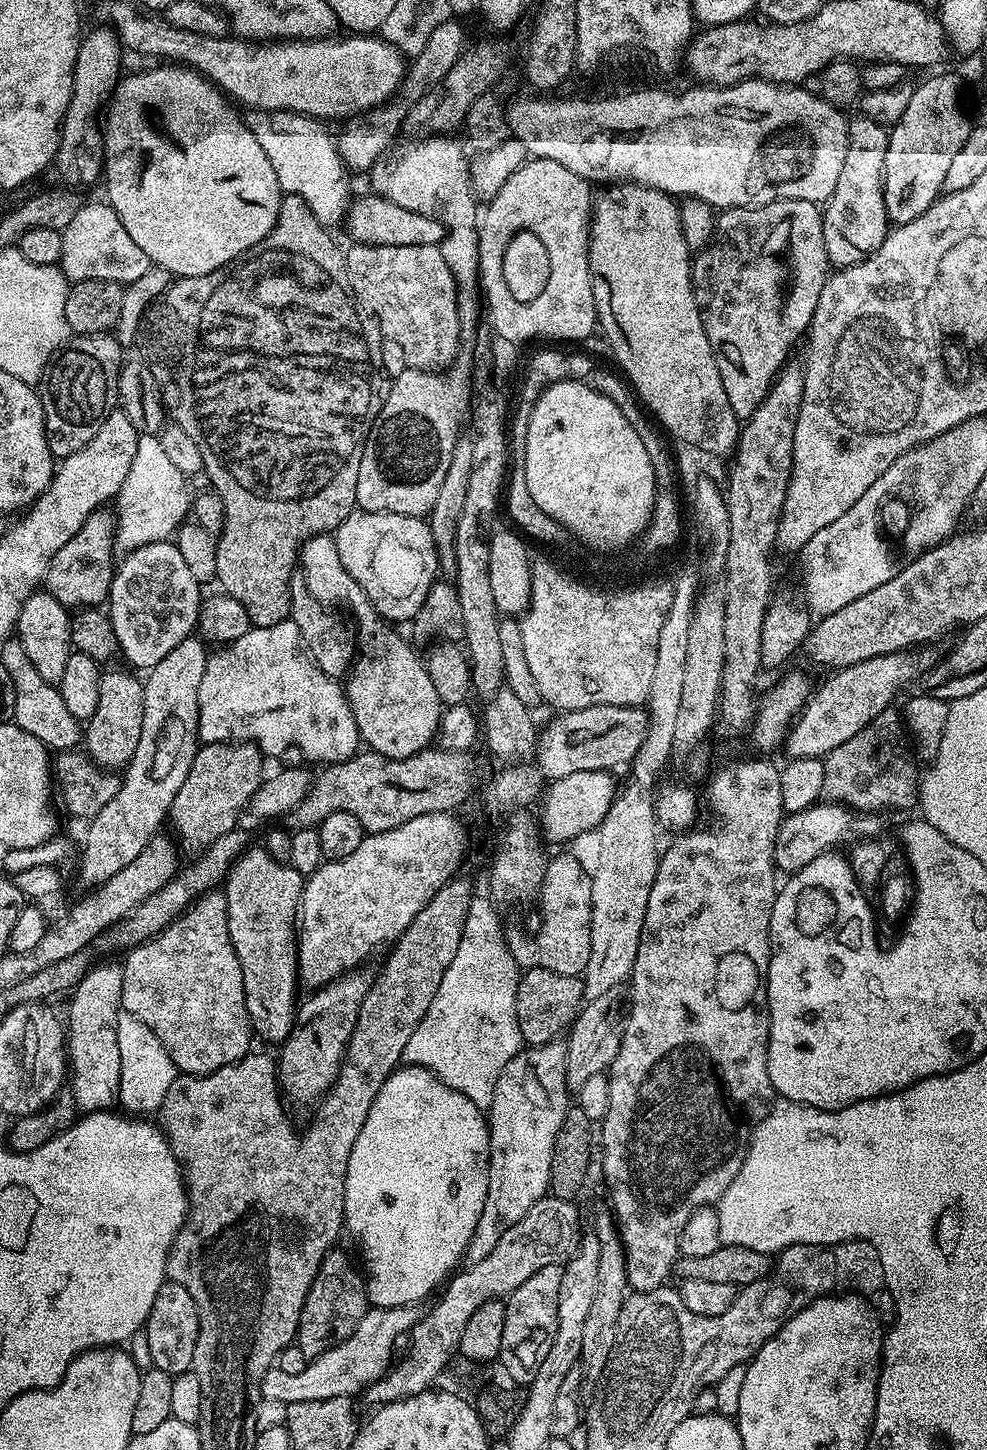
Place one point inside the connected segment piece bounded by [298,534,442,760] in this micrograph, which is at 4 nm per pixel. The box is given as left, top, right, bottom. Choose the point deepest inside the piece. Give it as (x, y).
(397, 711)

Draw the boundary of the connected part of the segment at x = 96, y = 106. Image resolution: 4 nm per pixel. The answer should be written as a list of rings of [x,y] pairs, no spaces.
[[[107,26],[93,27],[93,32],[83,37],[78,50],[78,58],[74,62],[72,75],[72,93],[70,106],[66,106],[64,121],[60,124],[60,145],[56,151],[54,169],[61,185],[72,190],[85,190],[102,176],[102,160],[92,153],[91,144],[98,140],[98,117],[111,97],[112,89],[120,80],[120,52],[122,45],[115,32]]]

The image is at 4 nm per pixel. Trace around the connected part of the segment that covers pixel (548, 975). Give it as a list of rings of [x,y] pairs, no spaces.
[[[529,968],[521,971],[518,982],[518,1026],[525,1045],[551,1044],[563,1037],[585,1003],[584,982],[580,976],[554,974],[554,970]]]

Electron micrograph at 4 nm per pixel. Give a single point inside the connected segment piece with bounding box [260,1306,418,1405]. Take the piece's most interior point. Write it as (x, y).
(365, 1355)

